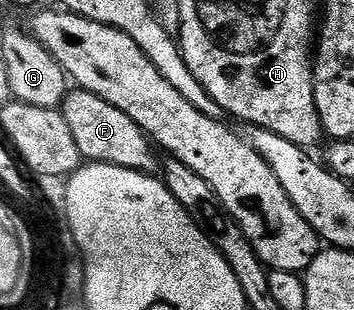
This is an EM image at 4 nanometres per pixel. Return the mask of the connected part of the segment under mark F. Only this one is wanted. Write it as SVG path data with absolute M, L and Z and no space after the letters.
M73 89L66 94L65 102L59 110L71 129L71 137L75 137L75 145L79 145L82 160L91 163L110 163L123 169L146 173L156 172L156 167L158 170L159 159L157 163L156 157L153 156L154 144L145 130L135 125L135 121L131 121L127 113L123 113L123 109L115 109L115 105L103 101L103 97L95 93Z

